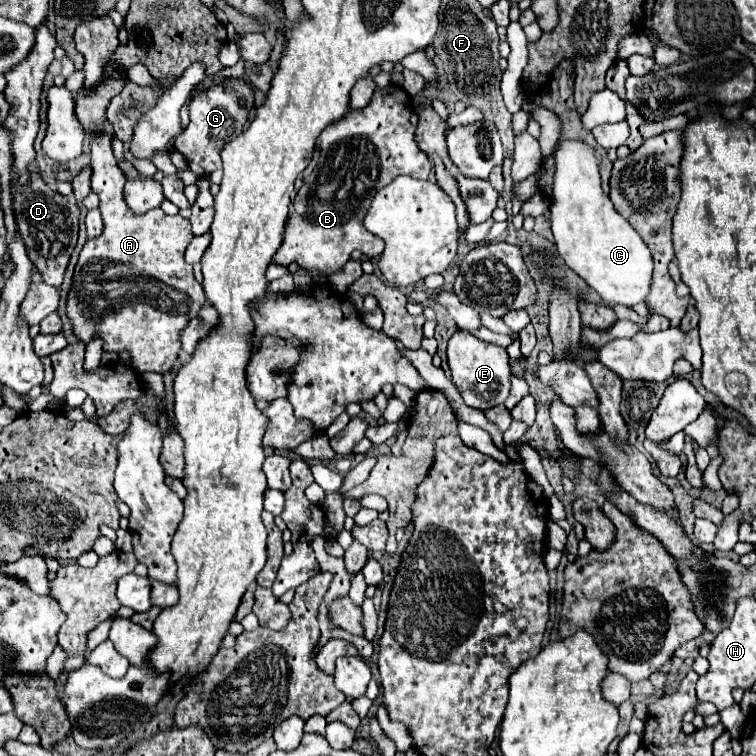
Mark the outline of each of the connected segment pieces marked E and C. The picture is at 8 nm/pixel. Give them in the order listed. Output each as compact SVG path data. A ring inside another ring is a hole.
M458 330L448 342L448 366L452 370L452 380L464 398L464 404L478 410L488 410L504 404L510 390L510 366L504 348L482 342L472 334Z
M562 140L554 148L554 184L550 198L550 224L556 240L560 258L590 286L594 288L604 304L624 304L634 306L642 302L650 290L652 276L652 256L648 246L642 242L640 234L620 216L600 186L600 170L596 164L596 154L590 144L580 140Z

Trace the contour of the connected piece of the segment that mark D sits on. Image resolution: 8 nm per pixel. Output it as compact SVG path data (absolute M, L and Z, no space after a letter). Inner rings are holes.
M34 170L28 188L24 190L16 188L16 190L18 190L14 192L16 224L28 248L28 256L36 264L44 282L58 288L64 282L64 272L78 240L78 214L80 214L78 206L68 198L60 196L56 190L52 190Z

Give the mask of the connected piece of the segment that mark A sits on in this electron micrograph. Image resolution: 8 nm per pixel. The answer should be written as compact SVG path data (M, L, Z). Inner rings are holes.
M98 132L96 136L90 138L90 156L92 156L92 170L94 170L92 190L100 196L104 232L102 236L88 240L80 252L72 290L68 294L68 318L74 326L76 336L82 342L90 342L90 338L98 334L104 340L104 350L108 352L128 350L132 354L132 362L138 374L146 374L146 372L164 374L172 370L178 358L178 352L180 352L178 332L206 304L202 284L194 280L192 266L188 266L188 262L184 260L184 250L192 240L190 220L182 216L168 216L162 210L154 210L144 216L136 216L128 210L122 198L126 176L114 158L112 140L114 136L110 132Z

